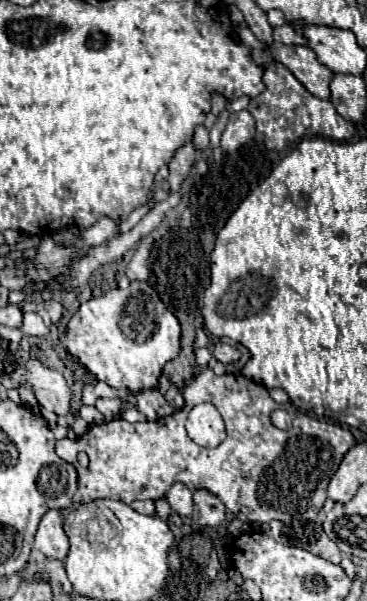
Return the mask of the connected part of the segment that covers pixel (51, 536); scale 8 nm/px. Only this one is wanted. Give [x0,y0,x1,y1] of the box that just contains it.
[35,509,69,559]

